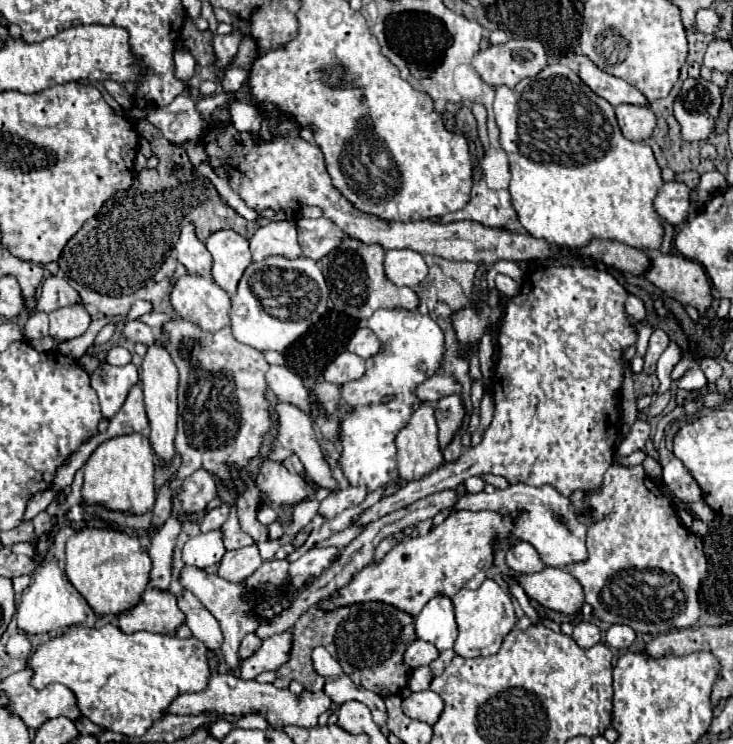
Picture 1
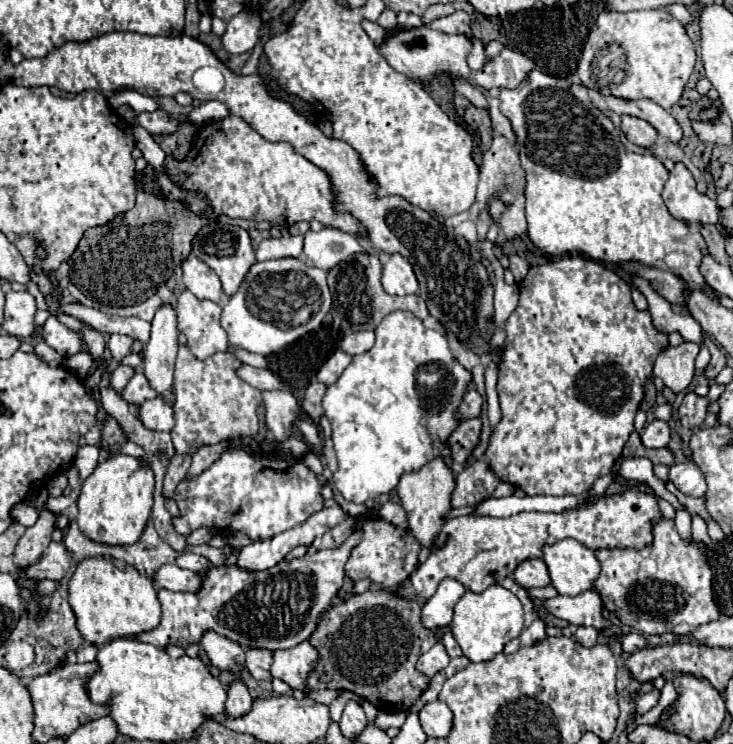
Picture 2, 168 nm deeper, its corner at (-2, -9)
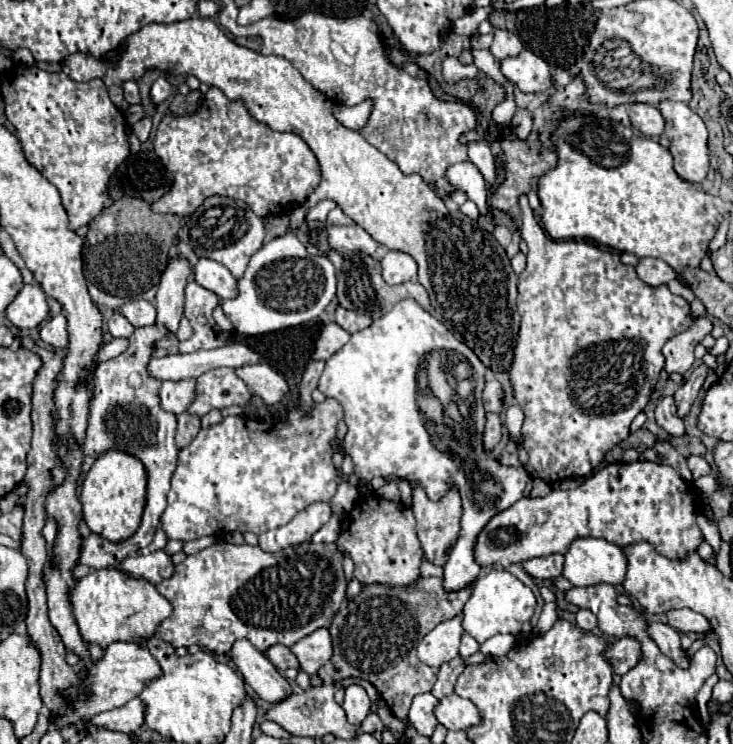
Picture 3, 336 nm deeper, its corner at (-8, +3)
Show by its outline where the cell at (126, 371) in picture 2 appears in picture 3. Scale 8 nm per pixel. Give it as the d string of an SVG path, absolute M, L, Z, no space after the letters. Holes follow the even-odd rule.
M158 324L136 328L130 336L130 346L120 356L102 362L94 372L94 400L90 404L88 430L84 440L84 454L96 458L106 450L122 450L138 456L148 472L148 494L146 508L142 516L142 524L134 536L122 542L110 542L106 538L96 538L90 534L82 538L78 564L86 564L90 568L108 568L120 564L128 552L142 550L152 542L154 530L160 524L162 512L166 510L166 494L170 490L170 476L178 462L178 448L174 442L176 434L176 416L164 412L158 404L158 388L160 382L148 376L146 364L154 350L154 340L166 336L166 330Z

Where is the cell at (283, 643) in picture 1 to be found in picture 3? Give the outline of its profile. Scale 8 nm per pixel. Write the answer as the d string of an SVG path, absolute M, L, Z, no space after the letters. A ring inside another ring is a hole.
M318 628L310 636L304 636L298 644L290 648L298 658L300 670L310 676L312 686L322 686L318 670L328 662L328 654L332 654L332 640L326 628Z

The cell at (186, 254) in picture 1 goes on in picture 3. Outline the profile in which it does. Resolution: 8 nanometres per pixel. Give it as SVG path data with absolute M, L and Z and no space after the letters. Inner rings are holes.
M200 258L192 272L194 272L194 278L200 286L204 286L206 290L212 290L222 300L232 298L238 292L236 278L220 262L214 262L210 258Z

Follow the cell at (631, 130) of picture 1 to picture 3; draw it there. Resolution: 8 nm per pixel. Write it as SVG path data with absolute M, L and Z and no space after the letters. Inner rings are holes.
M632 104L630 122L644 136L662 136L664 132L664 118L652 104Z

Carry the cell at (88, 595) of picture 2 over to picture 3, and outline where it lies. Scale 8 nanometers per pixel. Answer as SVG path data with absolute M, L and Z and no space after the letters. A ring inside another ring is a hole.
M118 566L90 570L90 574L76 582L76 588L70 594L70 604L82 638L102 648L116 640L138 642L142 636L152 636L156 626L172 614L170 602L156 590L154 584L132 578Z

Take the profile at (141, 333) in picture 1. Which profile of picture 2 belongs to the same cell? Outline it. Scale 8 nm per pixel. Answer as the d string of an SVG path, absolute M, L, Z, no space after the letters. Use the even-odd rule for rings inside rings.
M112 334L106 346L108 346L108 350L112 352L112 358L114 358L114 360L122 360L126 354L130 354L132 342L134 342L134 340L128 340L128 336L116 336L116 334Z

